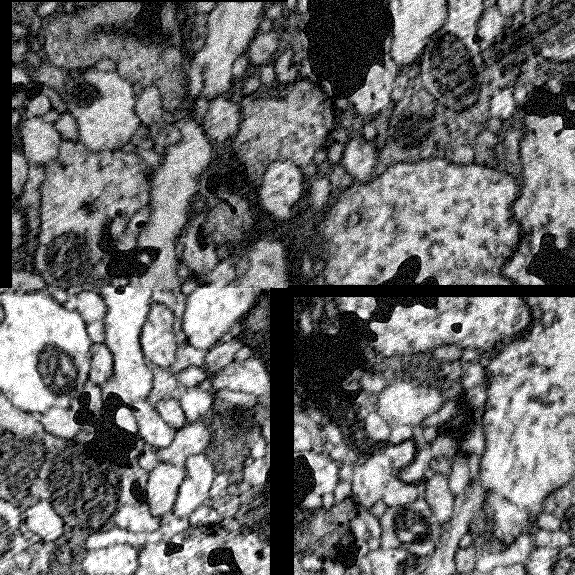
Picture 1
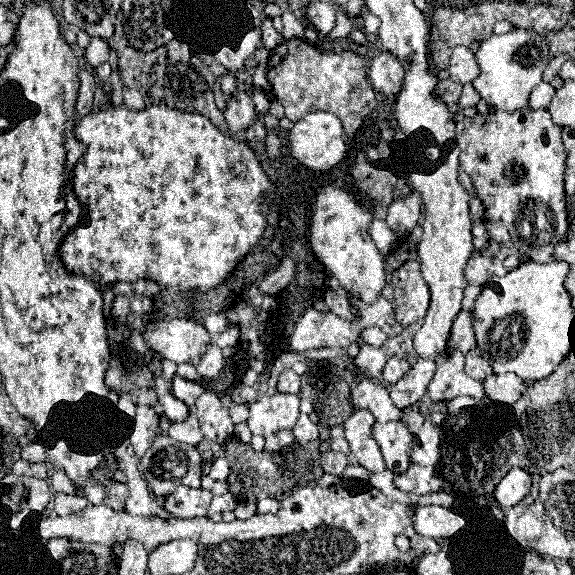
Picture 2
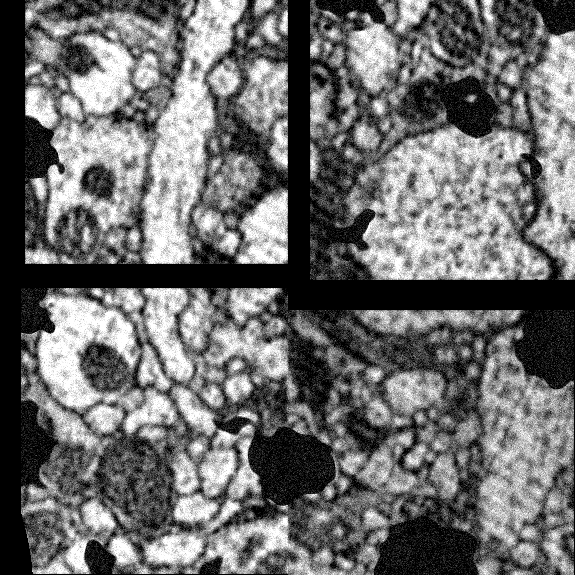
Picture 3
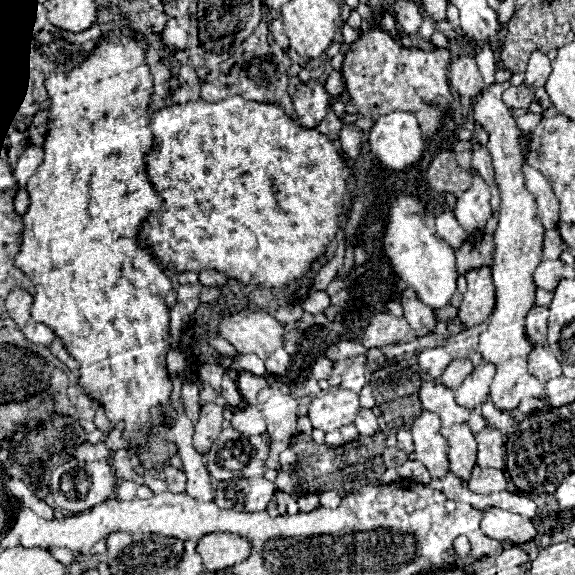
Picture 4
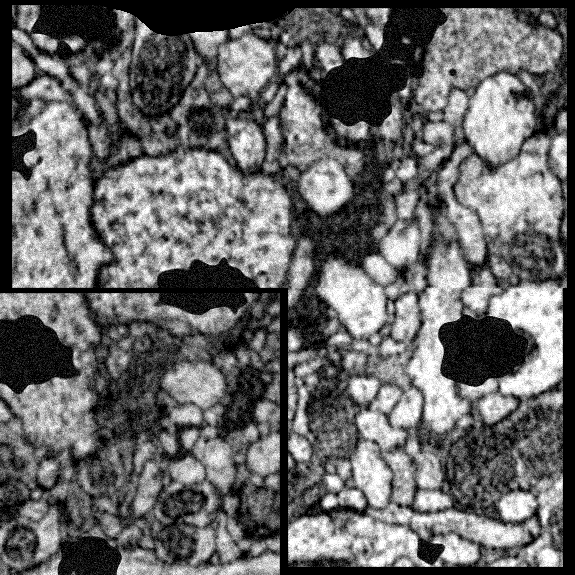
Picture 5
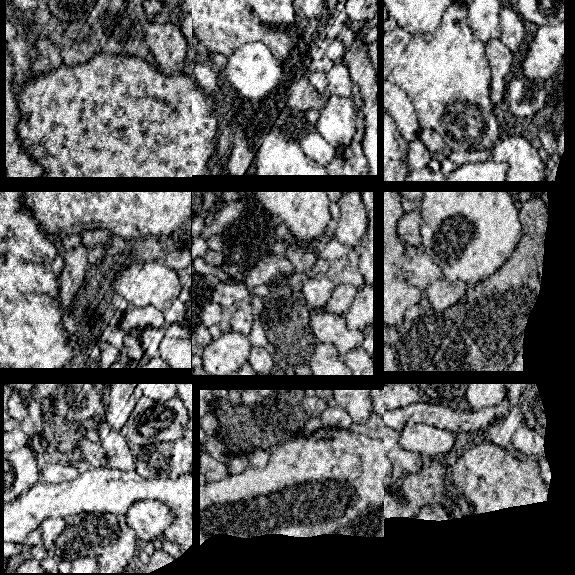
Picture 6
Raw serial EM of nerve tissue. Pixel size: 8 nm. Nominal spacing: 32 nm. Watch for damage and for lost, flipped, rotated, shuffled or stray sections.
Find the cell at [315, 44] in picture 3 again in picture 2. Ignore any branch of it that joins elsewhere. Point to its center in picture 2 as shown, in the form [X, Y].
[293, 29]

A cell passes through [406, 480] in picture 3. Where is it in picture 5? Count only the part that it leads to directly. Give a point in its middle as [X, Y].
[187, 469]

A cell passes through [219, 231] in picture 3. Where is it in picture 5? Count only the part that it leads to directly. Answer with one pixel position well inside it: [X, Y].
[402, 247]

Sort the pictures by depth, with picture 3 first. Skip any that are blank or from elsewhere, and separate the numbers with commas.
3, 2, 1, 4, 6, 5

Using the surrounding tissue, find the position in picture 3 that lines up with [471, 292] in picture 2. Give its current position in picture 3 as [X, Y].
[137, 321]

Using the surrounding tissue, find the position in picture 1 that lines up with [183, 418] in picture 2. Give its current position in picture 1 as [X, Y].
[402, 481]

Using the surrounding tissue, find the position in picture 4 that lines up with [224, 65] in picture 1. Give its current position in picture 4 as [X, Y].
[468, 21]

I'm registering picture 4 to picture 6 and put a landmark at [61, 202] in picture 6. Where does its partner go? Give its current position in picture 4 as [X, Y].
[183, 237]

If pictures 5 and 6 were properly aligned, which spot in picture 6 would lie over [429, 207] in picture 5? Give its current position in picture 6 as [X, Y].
[361, 81]

